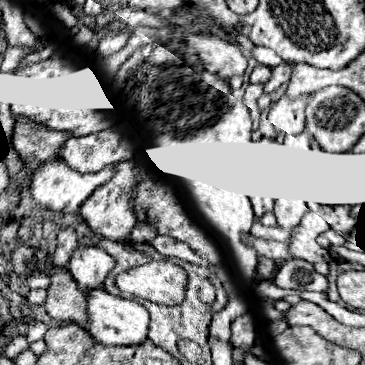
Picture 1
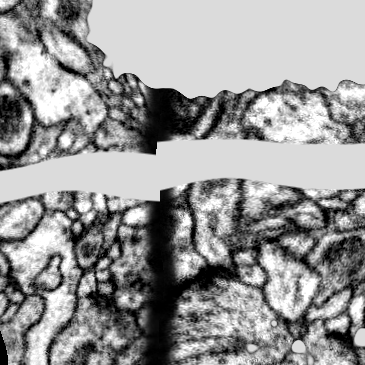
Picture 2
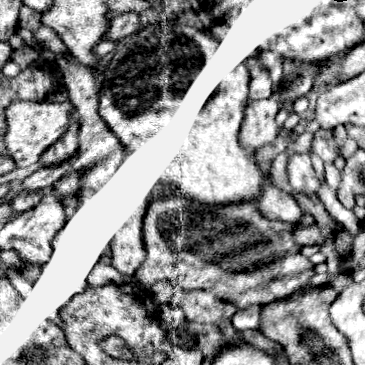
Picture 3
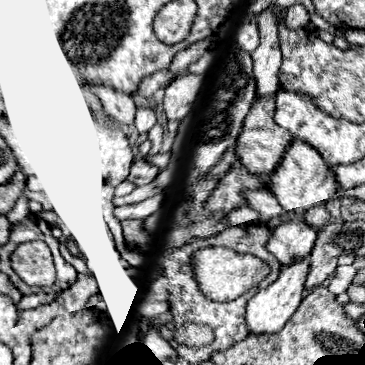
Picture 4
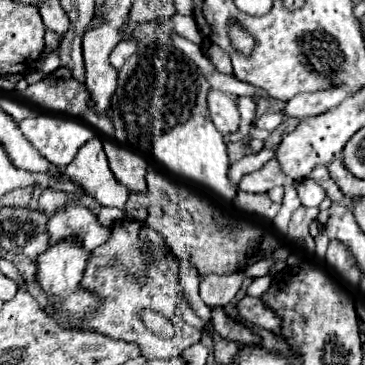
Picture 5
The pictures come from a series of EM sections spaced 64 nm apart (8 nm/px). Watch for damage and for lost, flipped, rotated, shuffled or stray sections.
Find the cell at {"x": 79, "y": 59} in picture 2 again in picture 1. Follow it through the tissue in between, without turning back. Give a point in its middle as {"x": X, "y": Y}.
{"x": 280, "y": 75}

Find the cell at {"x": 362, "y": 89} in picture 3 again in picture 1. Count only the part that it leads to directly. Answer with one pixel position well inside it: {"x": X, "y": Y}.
{"x": 285, "y": 119}

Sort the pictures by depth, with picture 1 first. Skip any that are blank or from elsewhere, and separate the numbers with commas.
1, 4, 5, 2, 3

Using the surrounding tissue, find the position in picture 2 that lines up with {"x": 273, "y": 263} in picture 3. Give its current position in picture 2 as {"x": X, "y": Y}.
{"x": 143, "y": 265}

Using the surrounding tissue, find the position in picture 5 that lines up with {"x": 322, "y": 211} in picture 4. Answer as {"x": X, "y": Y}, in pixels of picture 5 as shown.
{"x": 46, "y": 201}

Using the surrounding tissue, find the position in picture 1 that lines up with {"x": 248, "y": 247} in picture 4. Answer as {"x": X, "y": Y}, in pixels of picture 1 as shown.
{"x": 136, "y": 262}

